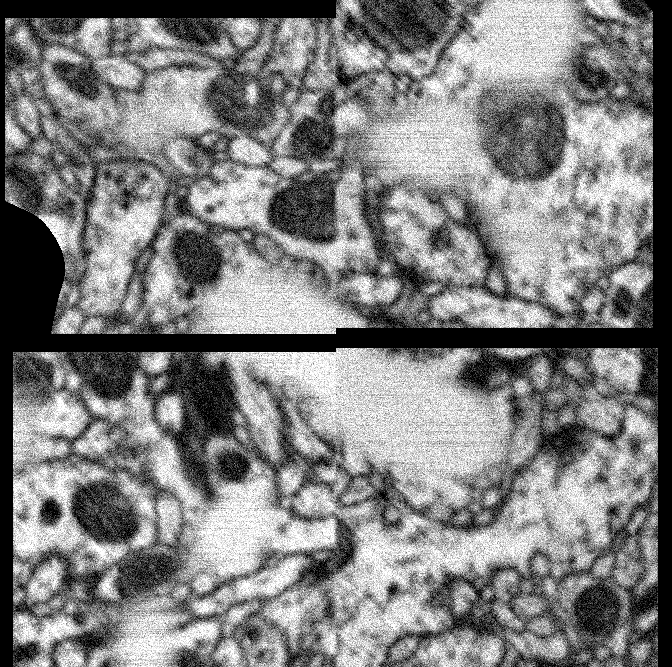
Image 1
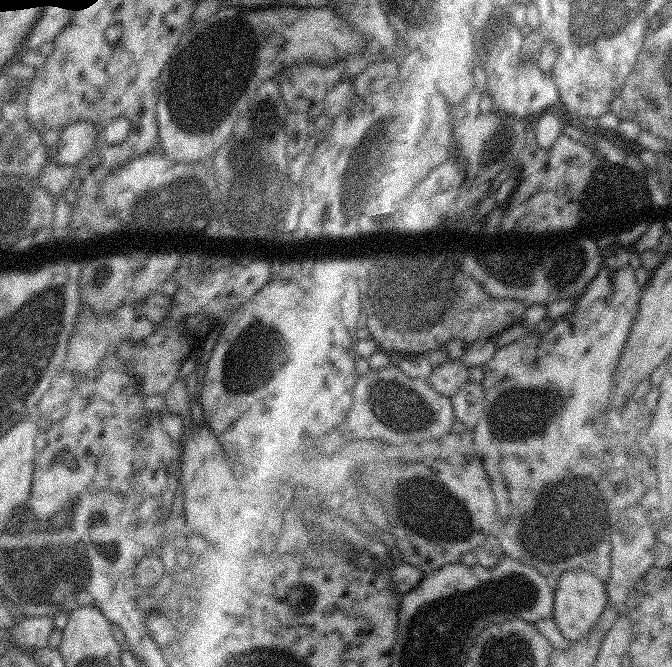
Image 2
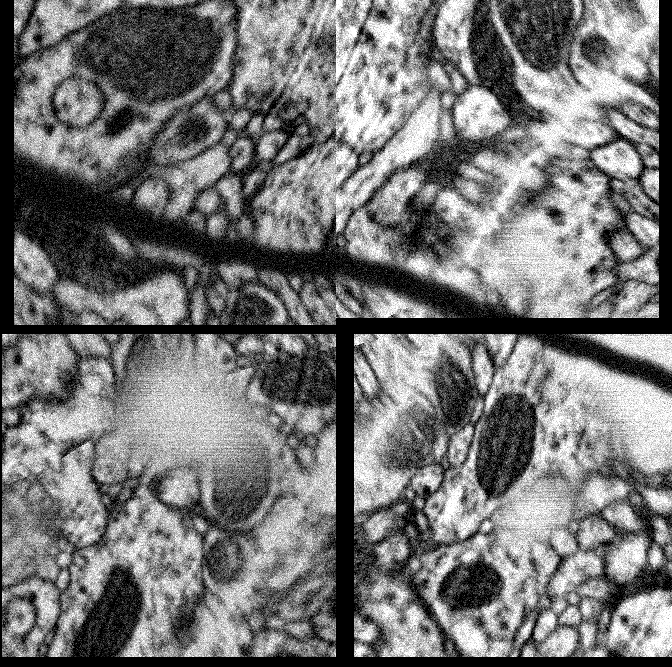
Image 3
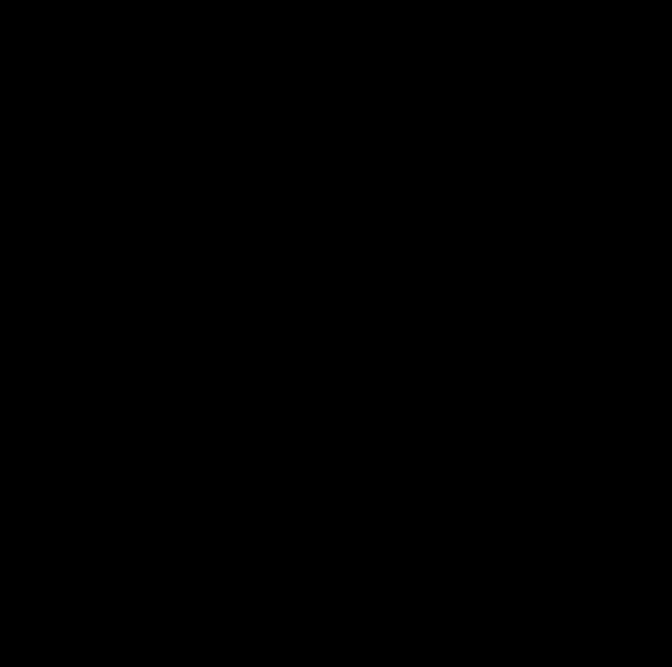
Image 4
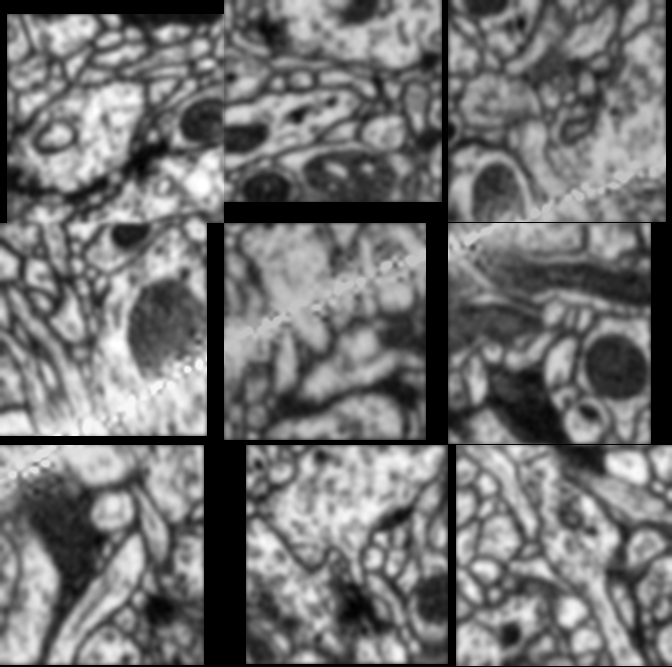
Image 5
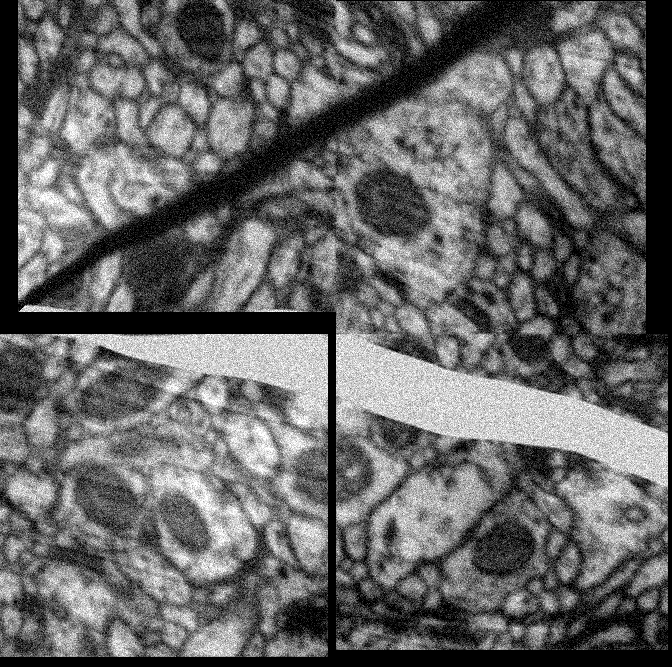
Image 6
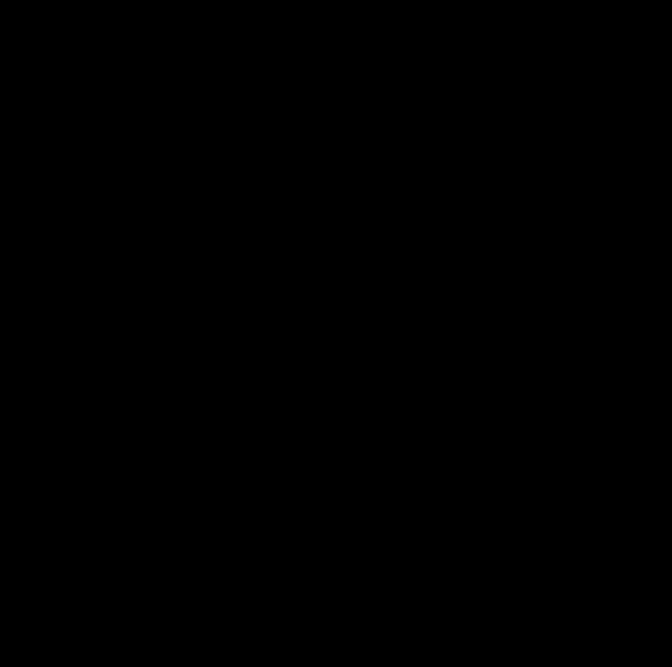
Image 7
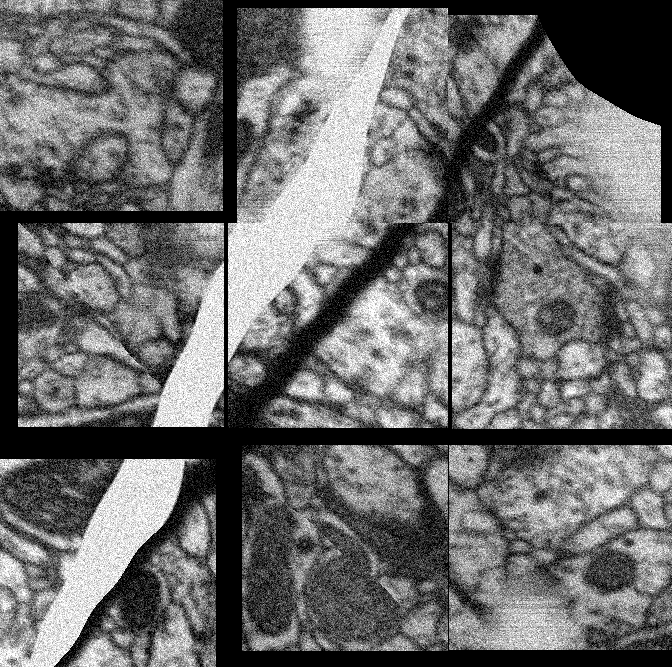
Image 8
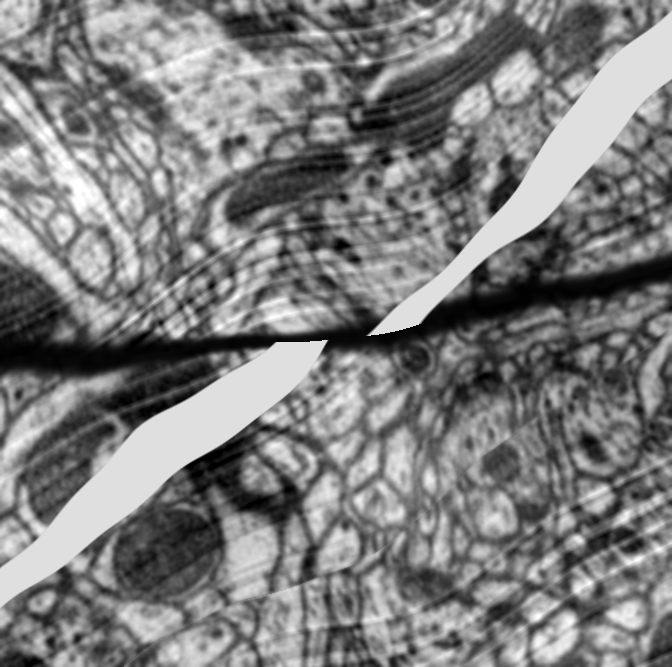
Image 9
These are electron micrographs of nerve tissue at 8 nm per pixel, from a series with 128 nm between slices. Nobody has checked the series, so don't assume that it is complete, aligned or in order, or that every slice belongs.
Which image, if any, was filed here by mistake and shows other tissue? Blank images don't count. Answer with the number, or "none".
2

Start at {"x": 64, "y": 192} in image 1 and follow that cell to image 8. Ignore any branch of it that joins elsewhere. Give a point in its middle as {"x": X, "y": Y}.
{"x": 611, "y": 591}

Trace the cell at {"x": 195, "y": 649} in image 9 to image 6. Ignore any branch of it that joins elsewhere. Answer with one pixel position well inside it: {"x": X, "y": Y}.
{"x": 7, "y": 587}

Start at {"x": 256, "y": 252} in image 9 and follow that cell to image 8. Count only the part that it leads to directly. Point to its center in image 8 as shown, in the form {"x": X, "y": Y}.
{"x": 309, "y": 291}

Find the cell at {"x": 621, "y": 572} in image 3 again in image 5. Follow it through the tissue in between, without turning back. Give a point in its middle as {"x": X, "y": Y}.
{"x": 121, "y": 55}

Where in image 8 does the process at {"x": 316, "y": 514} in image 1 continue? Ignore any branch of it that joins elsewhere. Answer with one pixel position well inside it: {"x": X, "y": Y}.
{"x": 91, "y": 286}

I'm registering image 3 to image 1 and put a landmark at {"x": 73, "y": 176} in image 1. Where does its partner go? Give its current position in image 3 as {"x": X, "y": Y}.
{"x": 304, "y": 631}

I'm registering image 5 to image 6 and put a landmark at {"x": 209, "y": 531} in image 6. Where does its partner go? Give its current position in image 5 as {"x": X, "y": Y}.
{"x": 483, "y": 189}

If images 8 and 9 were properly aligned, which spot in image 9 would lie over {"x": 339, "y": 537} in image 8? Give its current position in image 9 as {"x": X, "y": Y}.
{"x": 205, "y": 531}

